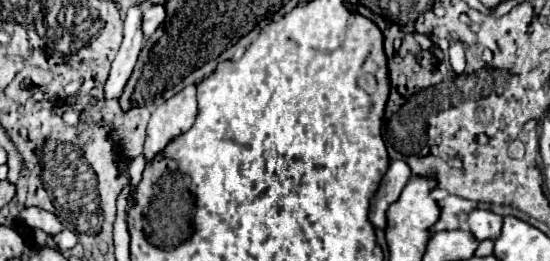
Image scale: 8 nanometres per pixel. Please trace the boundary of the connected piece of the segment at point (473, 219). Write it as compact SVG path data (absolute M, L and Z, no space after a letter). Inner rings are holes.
M474 209L468 217L468 225L478 241L496 239L500 235L502 215L496 215L494 211L486 211L486 209Z

